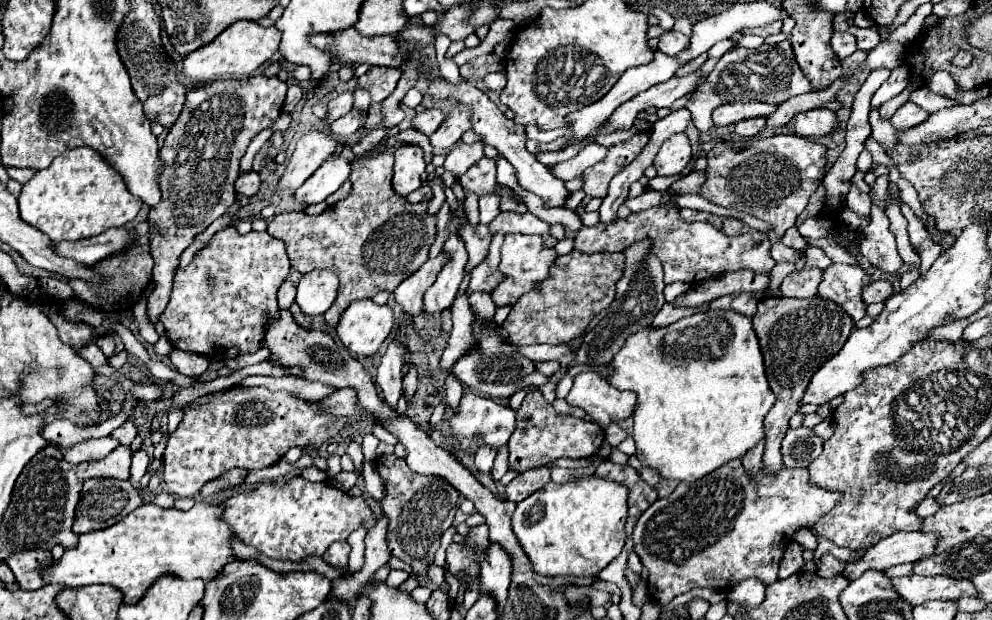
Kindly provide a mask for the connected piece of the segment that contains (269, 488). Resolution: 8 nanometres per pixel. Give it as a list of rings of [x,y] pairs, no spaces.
[[[292,477],[282,483],[264,483],[250,493],[238,491],[234,497],[230,497],[224,503],[224,521],[232,525],[240,541],[244,541],[246,545],[258,547],[264,555],[272,559],[302,561],[308,555],[324,555],[324,551],[334,541],[348,539],[348,535],[362,523],[372,527],[376,523],[376,517],[372,515],[364,497],[350,497],[328,483],[310,483],[306,479]]]

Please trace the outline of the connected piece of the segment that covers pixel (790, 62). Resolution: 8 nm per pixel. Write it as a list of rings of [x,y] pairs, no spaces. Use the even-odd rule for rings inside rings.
[[[782,41],[772,47],[770,45],[762,45],[760,49],[738,47],[724,53],[716,63],[714,71],[702,83],[702,87],[698,87],[698,91],[692,93],[686,107],[692,113],[692,121],[698,127],[698,131],[706,133],[710,129],[712,111],[720,105],[736,101],[756,101],[756,99],[764,99],[766,103],[784,103],[786,99],[808,91],[816,89],[798,67],[790,41]]]

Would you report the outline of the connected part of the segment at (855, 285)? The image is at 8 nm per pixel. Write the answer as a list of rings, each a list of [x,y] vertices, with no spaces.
[[[832,263],[824,269],[822,283],[818,285],[818,295],[832,299],[844,307],[844,311],[854,319],[866,315],[866,303],[862,301],[864,285],[872,283],[872,277],[858,265]]]

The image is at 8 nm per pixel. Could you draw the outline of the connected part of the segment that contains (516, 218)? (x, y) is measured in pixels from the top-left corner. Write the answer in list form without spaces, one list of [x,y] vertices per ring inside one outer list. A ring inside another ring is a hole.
[[[500,213],[488,227],[492,233],[498,233],[498,231],[502,231],[502,233],[538,233],[544,237],[544,241],[548,245],[556,245],[556,239],[550,237],[550,233],[548,233],[550,225],[540,221],[532,213],[524,213],[524,215]]]

